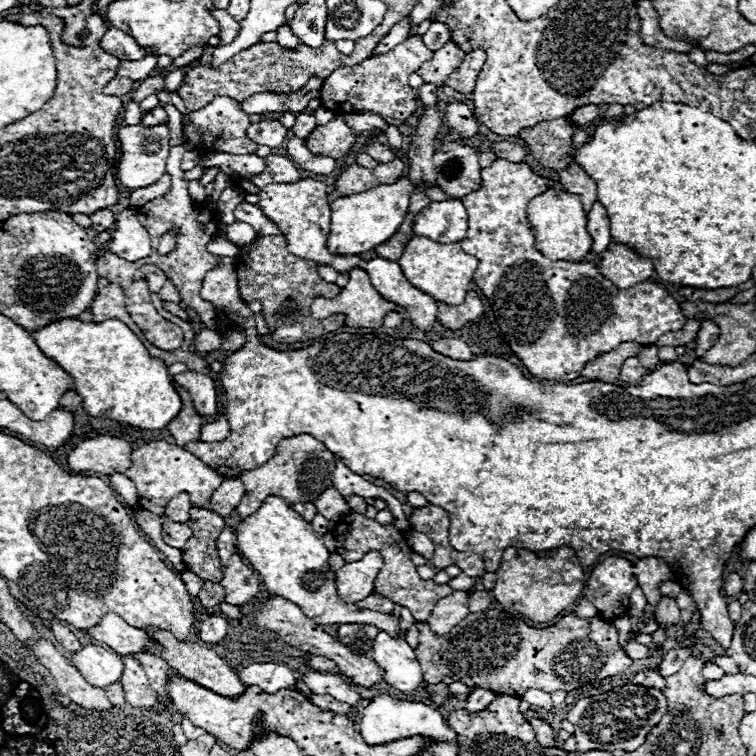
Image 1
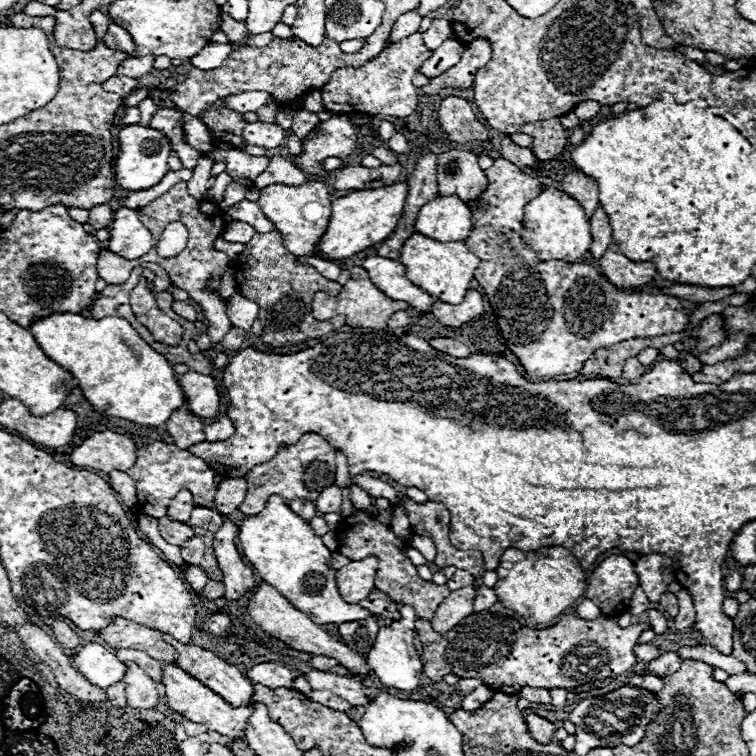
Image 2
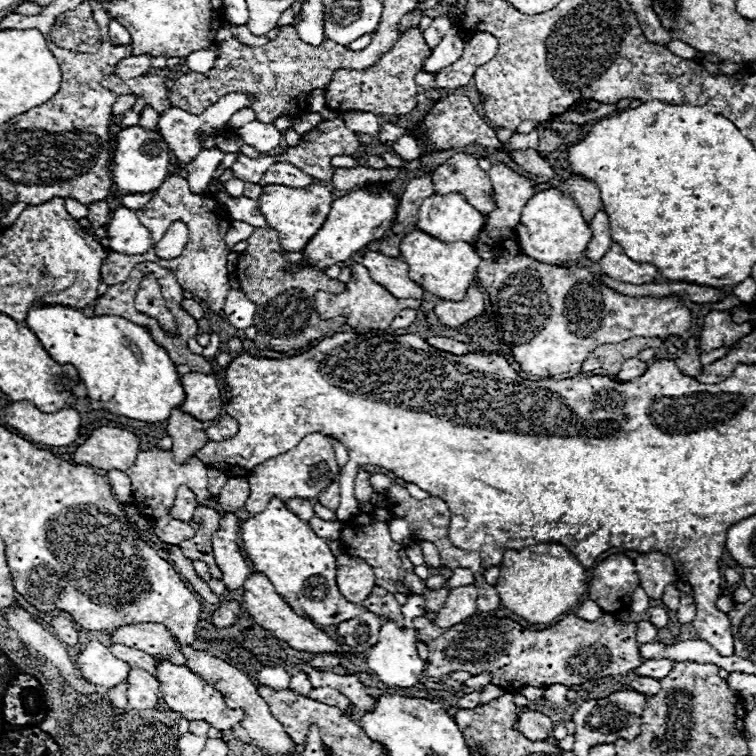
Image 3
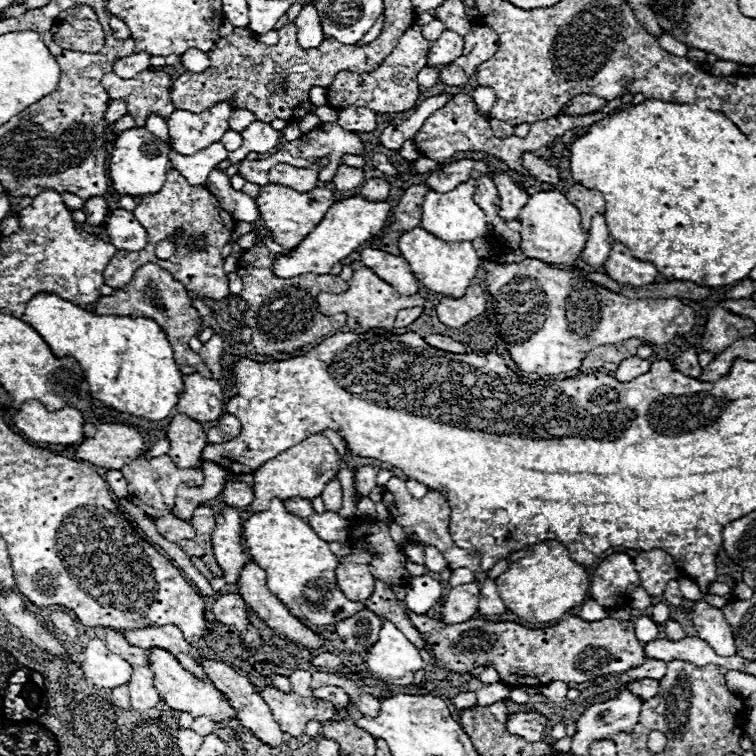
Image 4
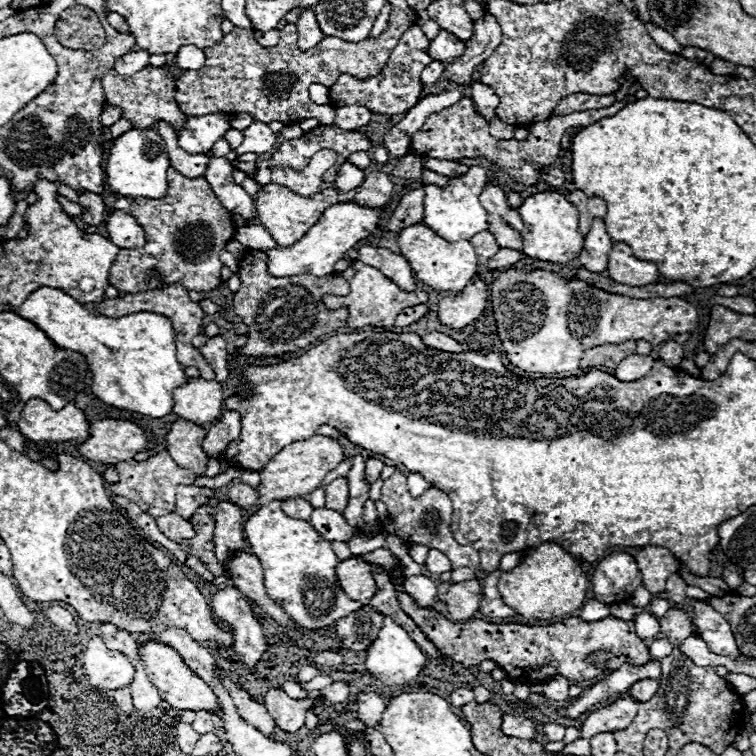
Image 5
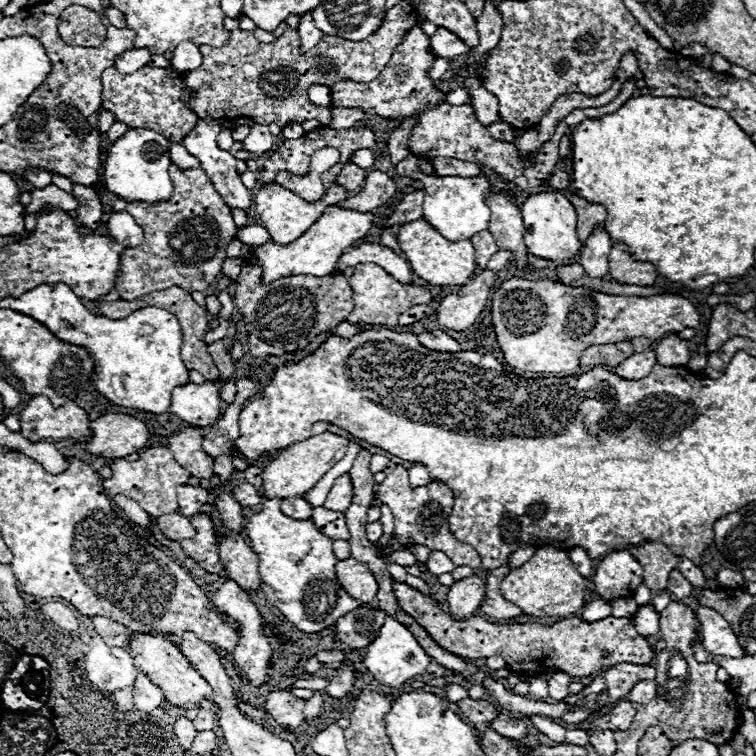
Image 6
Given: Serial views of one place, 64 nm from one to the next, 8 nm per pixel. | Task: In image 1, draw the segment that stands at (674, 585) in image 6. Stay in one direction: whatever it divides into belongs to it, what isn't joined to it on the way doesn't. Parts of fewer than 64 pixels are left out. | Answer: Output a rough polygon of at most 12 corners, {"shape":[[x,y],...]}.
{"shape":[[660,600],[654,618],[662,628],[680,622],[680,610],[674,600]]}

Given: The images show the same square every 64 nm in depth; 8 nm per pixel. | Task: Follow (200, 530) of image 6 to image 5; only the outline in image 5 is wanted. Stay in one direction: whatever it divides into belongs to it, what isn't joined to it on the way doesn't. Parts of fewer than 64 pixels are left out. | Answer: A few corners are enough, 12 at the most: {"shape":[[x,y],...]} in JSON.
{"shape":[[192,516],[196,536],[180,548],[214,574],[224,568],[214,554],[214,516]]}

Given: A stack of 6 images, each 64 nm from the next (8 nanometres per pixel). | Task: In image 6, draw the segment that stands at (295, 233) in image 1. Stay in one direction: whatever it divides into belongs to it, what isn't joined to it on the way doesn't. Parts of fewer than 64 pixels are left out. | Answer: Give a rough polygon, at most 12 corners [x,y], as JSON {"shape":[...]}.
{"shape":[[264,184],[256,212],[276,244],[300,238],[322,212],[346,198],[332,186],[306,202],[280,184]]}

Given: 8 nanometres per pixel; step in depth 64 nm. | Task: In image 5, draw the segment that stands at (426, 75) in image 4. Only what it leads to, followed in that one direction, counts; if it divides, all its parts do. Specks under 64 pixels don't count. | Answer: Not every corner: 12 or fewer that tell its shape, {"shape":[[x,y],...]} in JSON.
{"shape":[[432,62],[422,70],[424,86],[438,82],[444,72],[442,62]]}

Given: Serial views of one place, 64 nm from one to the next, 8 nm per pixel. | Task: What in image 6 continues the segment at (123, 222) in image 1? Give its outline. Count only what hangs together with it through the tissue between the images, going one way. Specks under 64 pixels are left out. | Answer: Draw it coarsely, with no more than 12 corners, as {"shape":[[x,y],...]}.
{"shape":[[114,212],[106,226],[124,248],[144,244],[144,232],[128,212]]}

